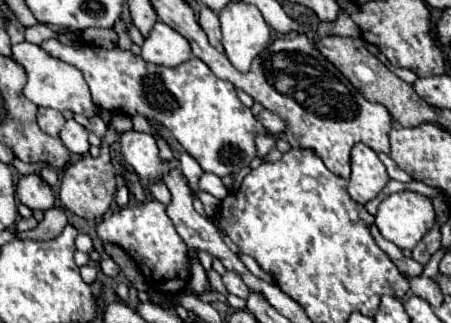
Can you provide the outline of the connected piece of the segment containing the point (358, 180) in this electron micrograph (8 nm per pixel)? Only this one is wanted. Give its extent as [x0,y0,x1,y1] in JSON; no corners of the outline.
[349,143,389,205]

